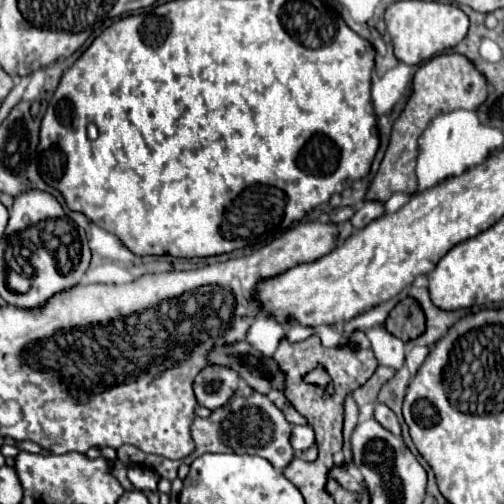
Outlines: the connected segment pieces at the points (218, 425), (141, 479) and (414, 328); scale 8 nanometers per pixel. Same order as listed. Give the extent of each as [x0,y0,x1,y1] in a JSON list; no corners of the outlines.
[[186,394,294,470],[128,466,158,490],[384,296,426,342]]

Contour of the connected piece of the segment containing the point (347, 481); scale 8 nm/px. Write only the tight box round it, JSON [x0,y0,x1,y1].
[328,464,362,494]

